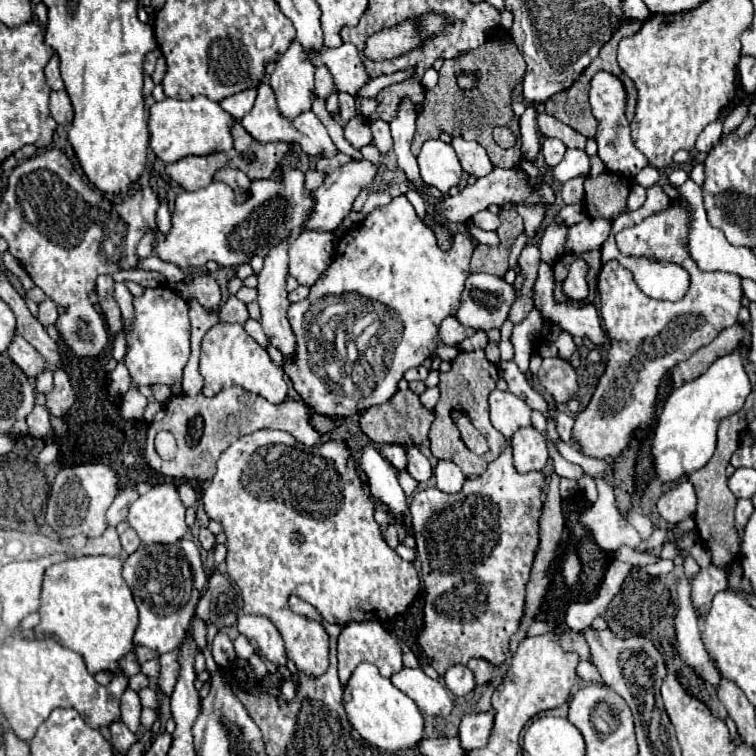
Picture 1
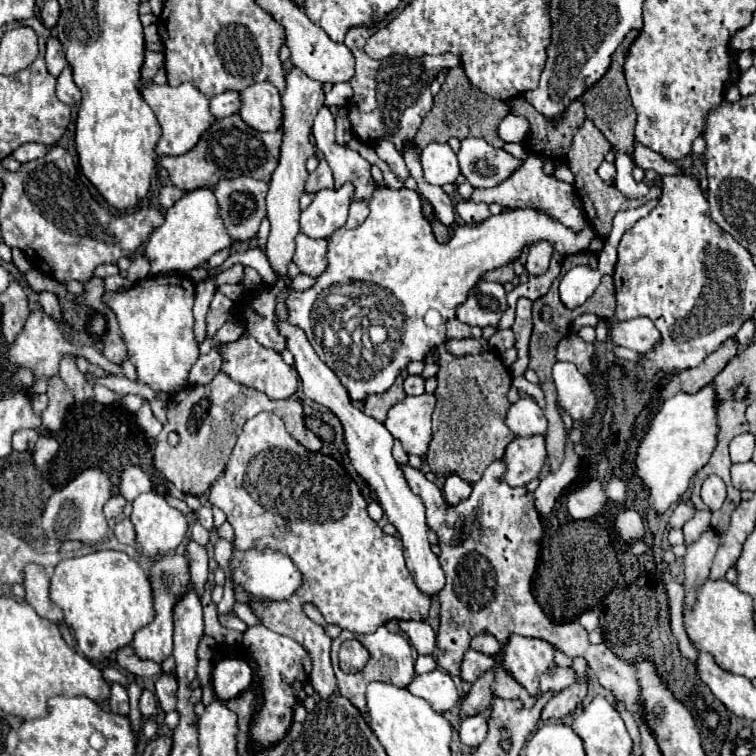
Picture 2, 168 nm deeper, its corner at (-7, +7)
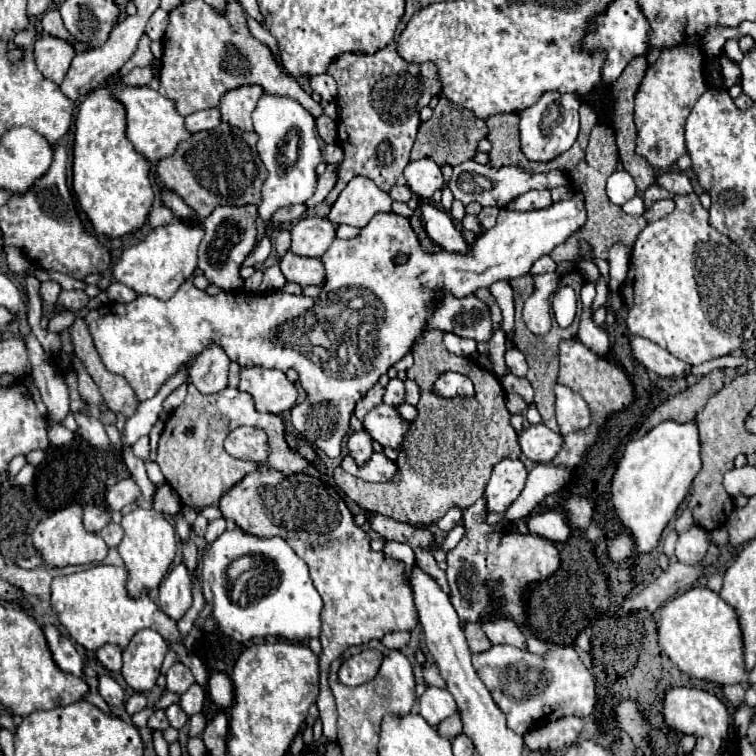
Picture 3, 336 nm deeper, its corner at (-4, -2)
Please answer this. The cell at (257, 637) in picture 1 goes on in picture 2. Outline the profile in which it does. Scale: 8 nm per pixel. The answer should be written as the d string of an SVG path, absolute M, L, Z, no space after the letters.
M264 625L250 627L244 633L242 643L252 655L260 679L258 683L260 709L256 709L256 721L252 721L252 741L256 741L256 745L276 745L276 741L280 741L280 737L284 737L284 733L288 733L292 725L294 707L300 701L300 693L304 685L310 681L312 659L310 653L300 643L296 643L286 635L274 633Z

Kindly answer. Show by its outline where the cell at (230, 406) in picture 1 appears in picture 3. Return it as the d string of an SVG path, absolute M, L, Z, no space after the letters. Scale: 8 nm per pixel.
M189 384L189 394L185 402L171 414L167 422L159 440L157 464L161 466L167 484L179 494L181 504L197 512L207 506L215 506L233 484L237 484L245 474L255 470L253 462L231 458L223 448L225 436L239 426L261 426L267 432L271 446L269 464L279 472L293 474L303 472L309 466L303 456L289 448L285 440L285 420L277 414L257 412L253 396L233 386L227 386L215 394L201 394L193 384Z

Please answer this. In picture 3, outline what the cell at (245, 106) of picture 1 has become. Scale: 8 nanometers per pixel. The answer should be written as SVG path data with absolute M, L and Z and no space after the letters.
M209 108L209 110L201 110L201 112L193 112L185 118L187 130L189 132L201 132L201 130L213 130L221 124L221 114L217 108Z

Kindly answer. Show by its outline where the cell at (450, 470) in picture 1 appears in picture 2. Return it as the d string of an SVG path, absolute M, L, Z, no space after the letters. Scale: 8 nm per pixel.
M448 475L446 483L444 483L444 497L450 505L458 505L460 501L464 501L470 495L472 487L462 481L458 475Z

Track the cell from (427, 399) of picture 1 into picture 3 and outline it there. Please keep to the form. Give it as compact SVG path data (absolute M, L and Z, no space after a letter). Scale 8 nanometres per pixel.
M381 404L375 410L371 410L365 416L363 426L365 430L369 430L369 434L373 434L373 440L397 452L401 452L403 440L407 432L411 430L411 422L403 420L401 414L393 406L387 406L387 404Z

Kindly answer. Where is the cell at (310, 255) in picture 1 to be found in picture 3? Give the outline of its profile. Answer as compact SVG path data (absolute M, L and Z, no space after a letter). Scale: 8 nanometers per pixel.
M291 250L281 258L281 272L289 282L297 282L299 286L321 284L325 278L325 268L319 258L297 256Z

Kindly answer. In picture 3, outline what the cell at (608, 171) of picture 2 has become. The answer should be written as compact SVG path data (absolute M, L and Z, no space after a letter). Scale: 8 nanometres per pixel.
M625 170L613 172L607 178L607 188L605 190L607 190L609 200L617 206L623 206L629 198L633 198L637 194L637 186Z

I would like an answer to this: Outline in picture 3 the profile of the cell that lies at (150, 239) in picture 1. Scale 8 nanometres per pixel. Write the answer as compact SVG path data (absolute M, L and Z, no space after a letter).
M111 282L111 286L107 288L107 296L113 302L131 302L133 298L137 298L137 292L121 282Z

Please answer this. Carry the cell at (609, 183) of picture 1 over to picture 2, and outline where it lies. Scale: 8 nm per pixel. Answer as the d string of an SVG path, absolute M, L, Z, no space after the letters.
M584 121L584 125L574 133L574 141L572 141L572 151L566 155L566 161L568 161L568 167L572 169L572 173L576 175L576 183L574 183L574 189L576 189L576 195L582 199L584 203L584 215L588 219L588 223L592 225L592 229L602 237L606 239L610 229L612 229L612 219L618 211L624 211L624 209L634 209L634 207L640 207L644 203L648 203L650 199L658 199L662 195L662 189L652 185L650 187L650 193L646 197L640 197L640 199L628 199L624 197L616 187L612 185L606 185L600 177L598 177L598 167L600 163L604 161L606 153L612 149L610 141L600 133L600 129L596 129L596 125L592 121Z

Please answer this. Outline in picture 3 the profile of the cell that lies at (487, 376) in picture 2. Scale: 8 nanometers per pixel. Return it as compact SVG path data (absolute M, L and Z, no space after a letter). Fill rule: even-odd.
M425 330L411 354L415 364L407 370L407 376L421 386L421 400L417 404L419 416L411 424L405 446L399 452L397 482L375 484L357 480L343 468L337 468L333 476L337 486L365 512L423 526L439 520L451 506L459 506L463 510L471 506L483 496L493 466L503 458L517 458L521 448L517 446L517 434L509 422L503 386L495 374L471 358L447 352L441 342L441 330ZM445 372L469 376L475 386L475 396L461 400L461 404L453 404L453 400L435 394L433 386Z

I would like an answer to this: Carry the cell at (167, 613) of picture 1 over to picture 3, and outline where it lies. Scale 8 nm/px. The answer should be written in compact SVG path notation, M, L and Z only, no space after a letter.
M141 630L133 636L129 646L123 650L123 670L125 682L137 690L151 690L161 674L161 664L169 646L163 636L155 630Z

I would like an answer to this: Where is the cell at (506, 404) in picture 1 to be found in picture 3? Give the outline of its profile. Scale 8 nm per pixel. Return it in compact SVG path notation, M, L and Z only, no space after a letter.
M529 424L517 434L521 452L533 462L549 462L561 448L563 438L549 430L545 424Z

